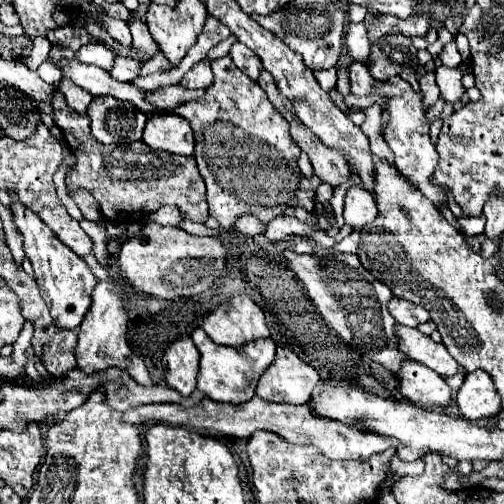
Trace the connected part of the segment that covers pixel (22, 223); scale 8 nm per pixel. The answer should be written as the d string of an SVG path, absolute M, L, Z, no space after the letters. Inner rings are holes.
M12 194L12 200L14 200L12 204L14 220L18 230L24 236L24 252L26 252L26 258L32 262L38 288L50 308L50 316L54 318L54 324L58 328L74 330L80 326L80 322L84 320L84 316L88 314L92 306L92 290L98 284L98 280L90 272L86 262L80 256L76 256L70 248L66 248L66 244L56 240L50 228L32 210L24 208L14 194Z

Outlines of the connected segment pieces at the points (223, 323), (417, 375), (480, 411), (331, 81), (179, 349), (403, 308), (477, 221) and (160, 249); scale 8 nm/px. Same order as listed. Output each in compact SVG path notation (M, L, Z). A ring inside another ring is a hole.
M234 294L230 300L220 302L216 310L212 310L208 316L204 316L200 326L216 344L222 344L222 346L238 346L238 344L246 344L248 340L268 338L268 326L264 320L264 312L246 294Z
M406 360L396 378L400 382L400 392L410 402L420 404L424 410L446 408L454 400L454 392L446 380L414 360Z
M484 370L466 374L456 402L462 416L472 422L480 418L492 418L500 412L500 396L492 384L492 378Z
M314 70L316 82L322 86L322 90L332 90L336 86L336 70Z
M180 338L172 342L166 352L166 384L178 390L182 396L188 396L196 390L198 374L198 350L192 344L192 338Z
M392 298L388 304L388 312L394 316L394 320L402 326L412 326L416 328L418 324L424 324L430 320L430 314L426 312L426 308L416 306L412 302L404 302L400 298Z
M460 216L458 222L460 222L460 232L464 234L466 240L470 240L470 238L474 238L474 236L478 236L478 234L484 232L484 216L480 216L480 218Z
M148 224L120 248L120 252L116 254L116 262L122 278L128 278L132 290L160 300L176 300L184 296L196 296L214 284L214 280L226 266L226 248L216 236L192 236L176 226Z

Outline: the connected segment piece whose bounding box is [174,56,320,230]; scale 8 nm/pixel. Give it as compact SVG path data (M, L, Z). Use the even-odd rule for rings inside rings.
M228 56L214 60L212 70L214 70L216 80L214 80L212 88L206 90L206 96L174 108L174 112L184 116L194 130L194 138L196 138L194 158L198 162L198 170L200 170L204 182L206 182L210 216L214 216L224 230L230 230L236 224L236 220L244 214L252 214L266 224L272 218L280 216L288 206L302 206L306 210L312 210L314 192L320 182L314 176L308 180L300 174L300 170L296 166L300 148L294 144L294 140L288 132L288 122L266 100L264 90L256 82L252 82L242 70L238 70Z

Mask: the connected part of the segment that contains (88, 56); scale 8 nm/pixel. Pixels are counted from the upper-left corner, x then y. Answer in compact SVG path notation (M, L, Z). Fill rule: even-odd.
M86 44L80 50L76 50L74 56L78 62L94 64L94 66L100 66L104 70L110 70L112 62L114 62L112 50L108 50L104 44Z

